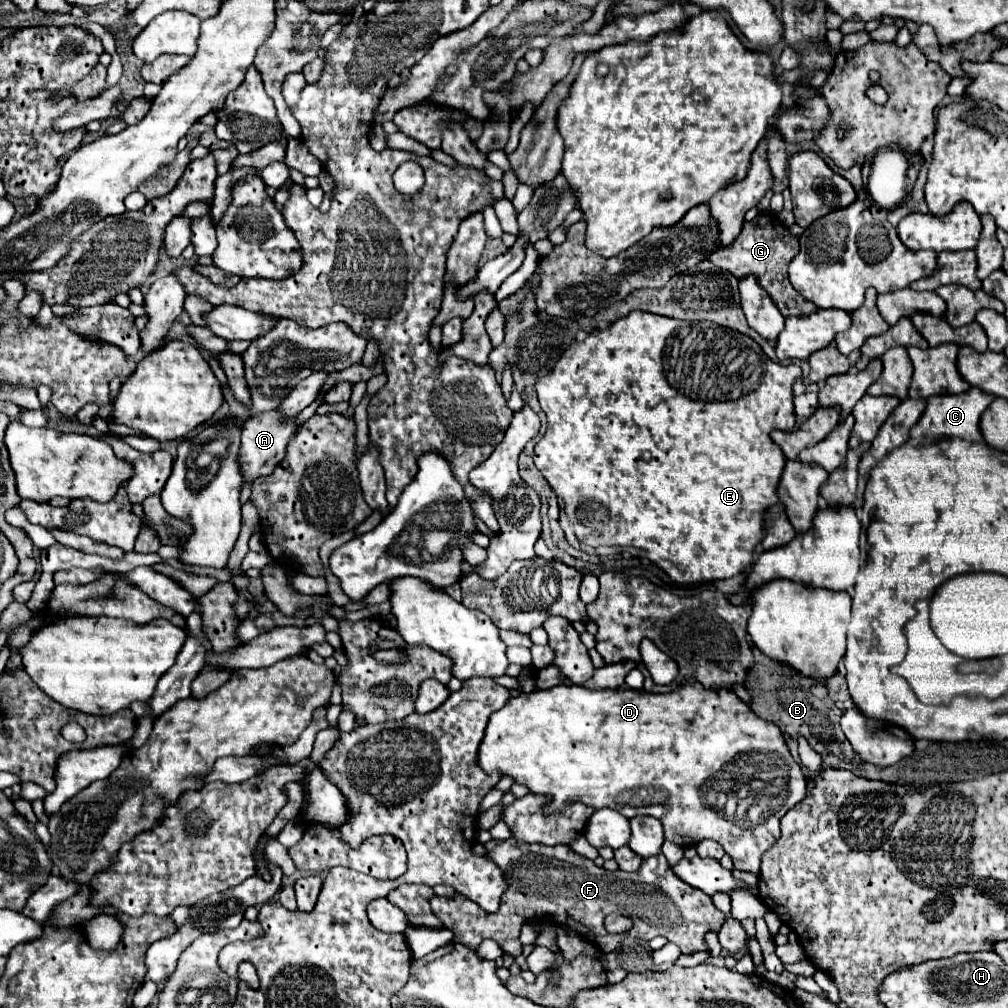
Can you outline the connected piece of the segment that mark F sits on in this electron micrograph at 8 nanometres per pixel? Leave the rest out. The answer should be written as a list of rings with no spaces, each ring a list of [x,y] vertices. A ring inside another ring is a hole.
[[[512,837],[492,839],[486,845],[490,845],[490,859],[502,867],[510,879],[510,887],[502,895],[500,909],[496,913],[480,911],[476,903],[462,895],[432,897],[430,901],[438,919],[446,915],[442,923],[454,931],[454,941],[464,943],[470,949],[476,949],[484,939],[494,939],[504,953],[518,957],[522,953],[522,943],[518,939],[522,923],[552,915],[552,923],[570,927],[590,943],[598,945],[604,953],[612,953],[618,949],[620,935],[606,933],[604,917],[618,911],[636,921],[632,937],[650,941],[656,935],[664,935],[668,941],[676,943],[682,953],[696,953],[708,951],[704,935],[708,931],[718,931],[724,923],[724,913],[714,907],[708,895],[694,891],[694,887],[682,883],[676,875],[670,875],[664,855],[644,859],[636,873],[624,873],[622,869],[606,871],[604,867],[596,867],[590,859],[576,855],[568,845],[548,847]],[[442,903],[446,903],[446,911],[442,911]],[[450,903],[454,903],[454,911],[450,911]]]

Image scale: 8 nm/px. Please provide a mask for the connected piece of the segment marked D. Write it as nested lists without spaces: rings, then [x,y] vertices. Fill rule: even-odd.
[[[696,679],[682,681],[670,693],[648,693],[644,689],[614,689],[614,691],[590,691],[582,685],[556,685],[546,691],[520,693],[510,697],[506,705],[490,715],[486,735],[478,751],[478,763],[486,773],[500,769],[504,775],[512,775],[516,783],[528,785],[532,793],[550,795],[550,811],[558,811],[568,803],[582,801],[588,807],[610,807],[632,819],[636,815],[652,815],[662,821],[664,837],[682,847],[692,847],[700,839],[718,841],[732,857],[734,867],[758,875],[760,857],[766,849],[778,841],[780,819],[798,801],[806,797],[806,777],[800,765],[792,759],[788,745],[778,725],[760,719],[744,701],[740,701],[728,689],[704,689]],[[750,747],[758,753],[758,769],[766,771],[766,783],[782,783],[778,779],[778,767],[788,767],[788,799],[770,819],[756,827],[742,829],[736,823],[722,817],[712,807],[702,803],[702,785],[724,769],[738,753],[750,753]]]

